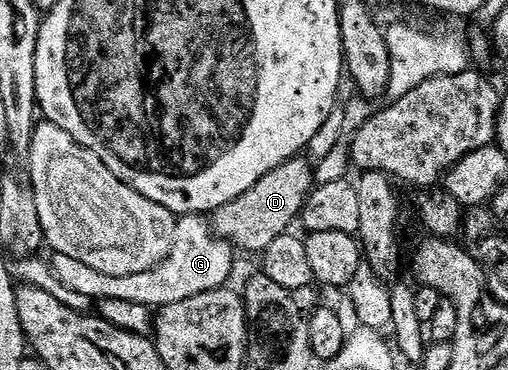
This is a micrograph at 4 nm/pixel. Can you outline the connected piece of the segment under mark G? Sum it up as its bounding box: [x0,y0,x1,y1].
[50,215,233,310]

